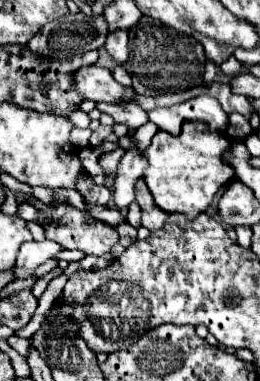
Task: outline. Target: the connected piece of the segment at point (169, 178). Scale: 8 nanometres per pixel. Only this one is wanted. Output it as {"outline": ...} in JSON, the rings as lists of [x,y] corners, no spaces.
{"outline":[[[186,122],[178,136],[162,130],[156,132],[152,144],[144,150],[148,160],[144,180],[154,196],[154,202],[168,214],[180,212],[188,218],[202,214],[216,192],[234,178],[232,166],[222,160],[228,148],[228,138],[220,132],[212,132],[204,122]]]}

